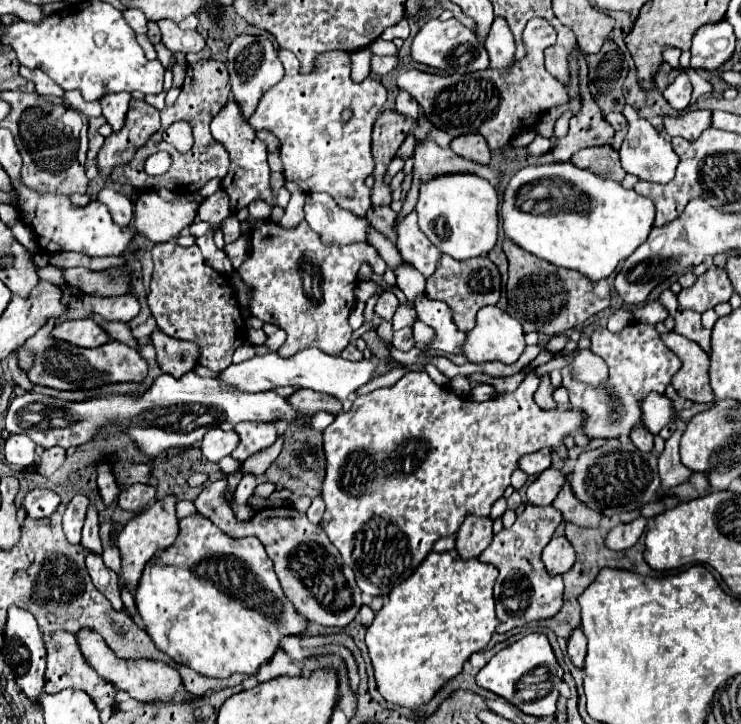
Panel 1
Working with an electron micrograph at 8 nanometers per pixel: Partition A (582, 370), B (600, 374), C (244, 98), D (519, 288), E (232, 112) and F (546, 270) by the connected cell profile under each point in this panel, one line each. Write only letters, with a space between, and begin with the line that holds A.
A B
C
D F
E

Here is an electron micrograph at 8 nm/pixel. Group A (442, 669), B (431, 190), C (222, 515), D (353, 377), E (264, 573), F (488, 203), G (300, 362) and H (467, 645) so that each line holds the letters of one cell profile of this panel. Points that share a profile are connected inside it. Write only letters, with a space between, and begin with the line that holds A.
A H
B F
C
D G
E

